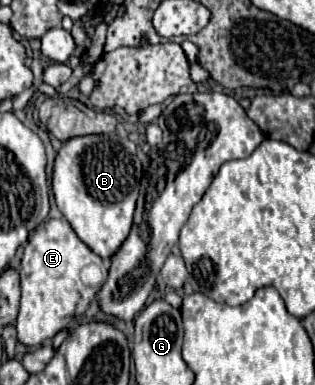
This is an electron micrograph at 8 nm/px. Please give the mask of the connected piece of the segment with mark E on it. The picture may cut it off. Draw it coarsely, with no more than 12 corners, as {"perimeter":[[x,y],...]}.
{"perimeter":[[64,218],[30,234],[18,340],[42,346],[106,280]]}

